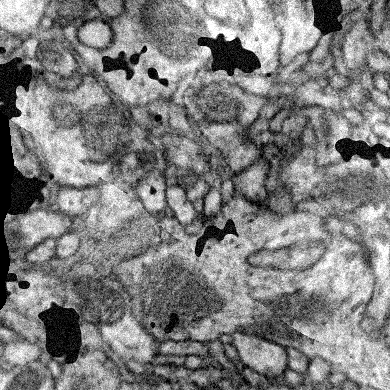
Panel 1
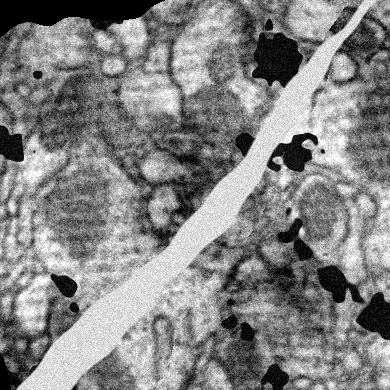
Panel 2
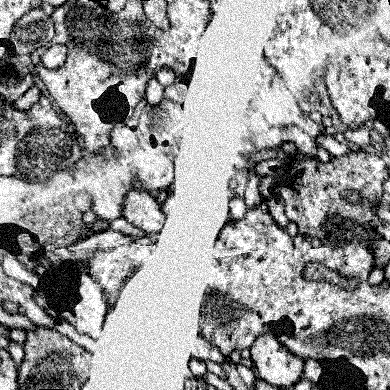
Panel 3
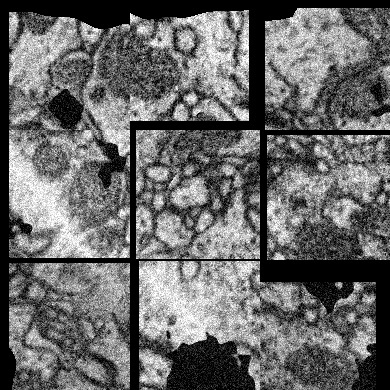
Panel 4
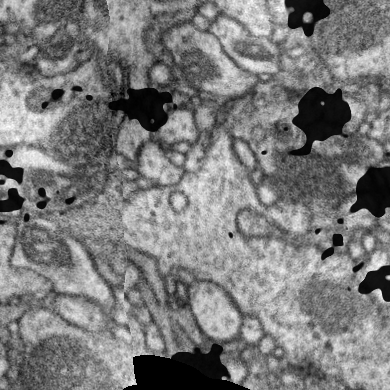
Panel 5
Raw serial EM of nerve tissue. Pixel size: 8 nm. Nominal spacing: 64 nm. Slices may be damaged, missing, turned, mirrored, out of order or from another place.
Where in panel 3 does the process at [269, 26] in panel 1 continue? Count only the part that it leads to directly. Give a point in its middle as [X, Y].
[107, 60]

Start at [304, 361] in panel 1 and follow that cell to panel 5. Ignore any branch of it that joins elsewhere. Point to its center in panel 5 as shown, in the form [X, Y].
[251, 332]

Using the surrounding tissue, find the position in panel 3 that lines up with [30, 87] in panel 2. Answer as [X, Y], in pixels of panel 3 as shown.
[21, 298]

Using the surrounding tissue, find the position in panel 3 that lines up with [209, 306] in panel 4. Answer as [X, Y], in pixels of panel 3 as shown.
[256, 288]

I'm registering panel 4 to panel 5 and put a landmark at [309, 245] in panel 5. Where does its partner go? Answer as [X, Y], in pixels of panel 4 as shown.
[299, 319]

